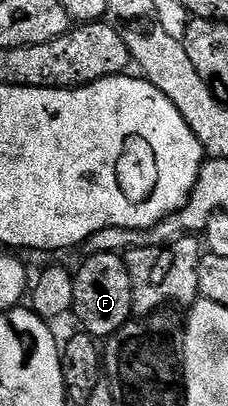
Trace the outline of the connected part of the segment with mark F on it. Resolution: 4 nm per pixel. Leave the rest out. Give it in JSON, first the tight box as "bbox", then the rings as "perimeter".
{"bbox":[72,252,134,341],"perimeter":[[[101,252],[88,256],[81,268],[76,268],[75,301],[72,318],[81,322],[80,330],[98,341],[108,340],[120,327],[134,318],[133,286],[127,273],[127,265],[120,254]]]}

